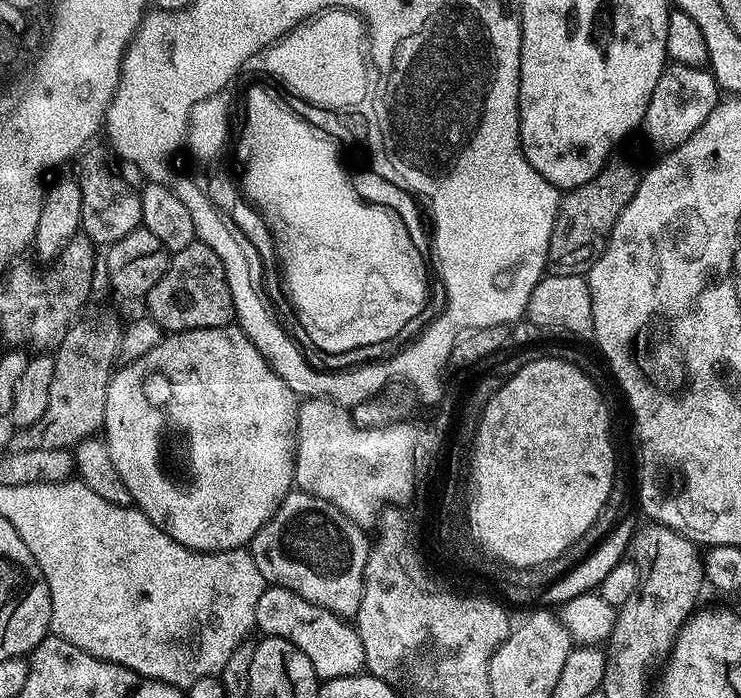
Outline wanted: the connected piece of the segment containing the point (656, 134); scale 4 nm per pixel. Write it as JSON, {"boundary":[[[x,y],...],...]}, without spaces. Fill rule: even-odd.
{"boundary":[[[673,63],[665,67],[664,73],[658,78],[658,86],[654,86],[650,94],[642,125],[642,133],[657,148],[657,153],[671,152],[686,142],[686,138],[690,138],[690,134],[694,134],[694,130],[706,122],[706,118],[710,118],[718,103],[716,92],[718,85],[711,71]]]}

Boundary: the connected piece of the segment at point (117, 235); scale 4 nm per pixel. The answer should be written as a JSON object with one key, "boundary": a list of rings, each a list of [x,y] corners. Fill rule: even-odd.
{"boundary":[[[85,147],[79,157],[81,160],[78,179],[82,190],[80,226],[83,235],[87,236],[93,245],[107,246],[126,238],[126,234],[141,227],[142,206],[139,191],[131,189],[120,177],[120,169],[114,163],[113,153],[107,147],[92,147]]]}

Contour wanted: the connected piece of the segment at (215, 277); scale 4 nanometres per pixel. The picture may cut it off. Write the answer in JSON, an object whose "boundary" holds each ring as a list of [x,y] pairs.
{"boundary":[[[197,239],[186,250],[171,253],[166,274],[148,291],[146,303],[147,315],[168,334],[195,328],[226,328],[236,319],[222,258]]]}

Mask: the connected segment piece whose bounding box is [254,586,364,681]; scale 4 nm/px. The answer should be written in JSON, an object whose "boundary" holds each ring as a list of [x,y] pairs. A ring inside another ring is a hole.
{"boundary":[[[265,587],[262,598],[258,598],[258,610],[254,610],[256,628],[264,636],[286,638],[306,658],[310,658],[310,666],[314,666],[317,677],[321,681],[355,676],[364,668],[364,651],[362,638],[355,627],[347,619],[335,616],[322,606],[314,606],[314,602],[306,602],[298,594],[285,588]]]}

